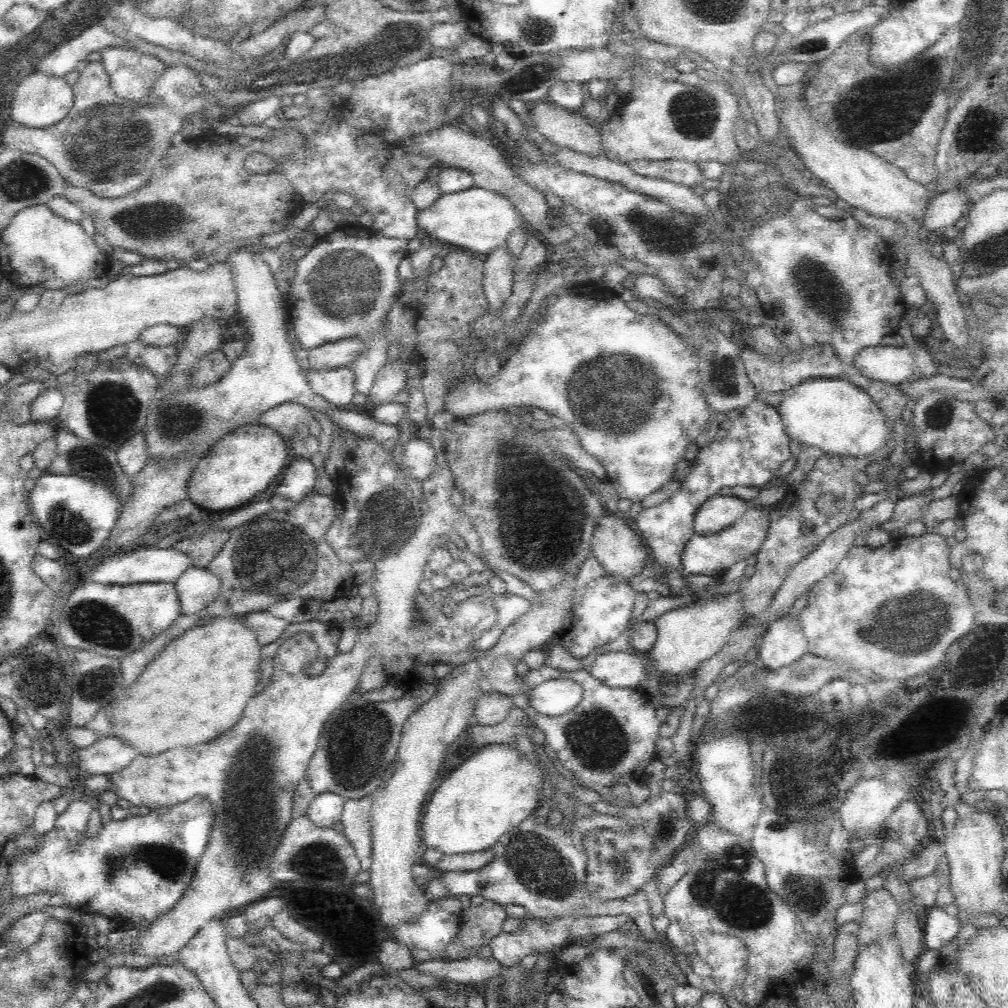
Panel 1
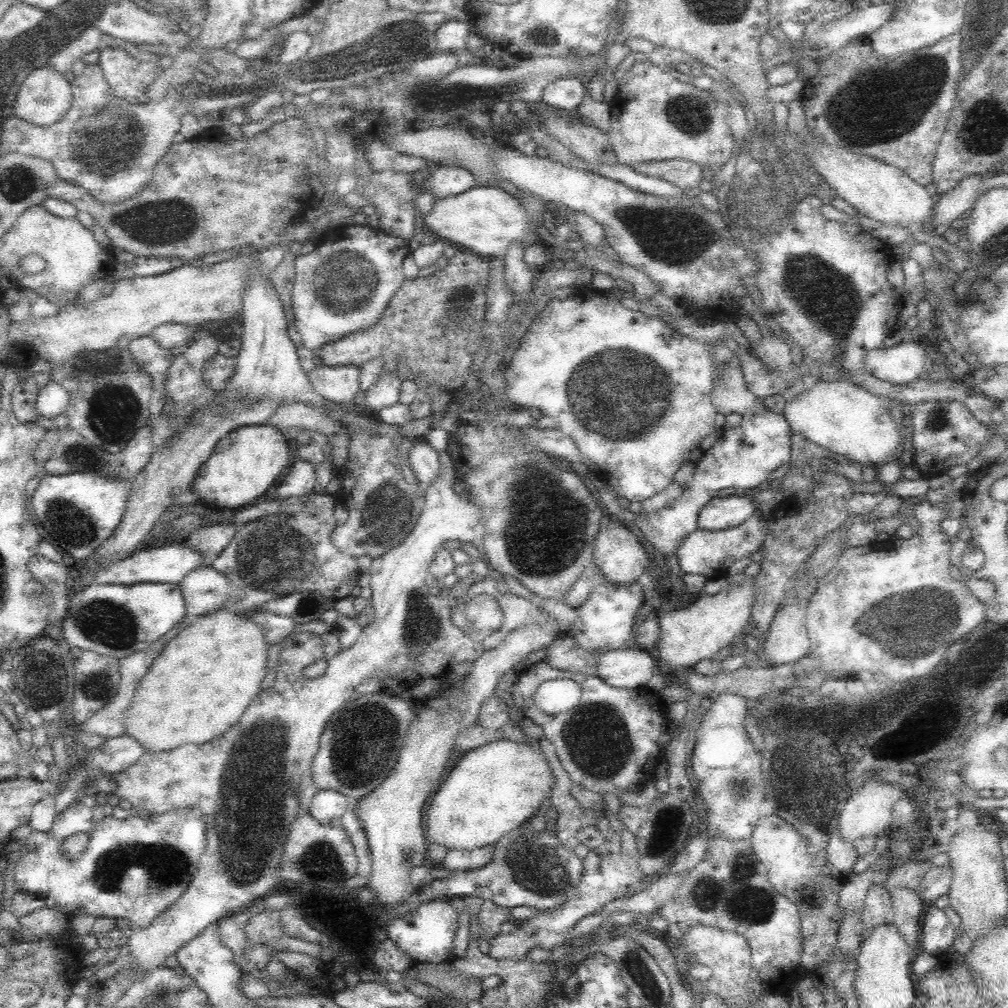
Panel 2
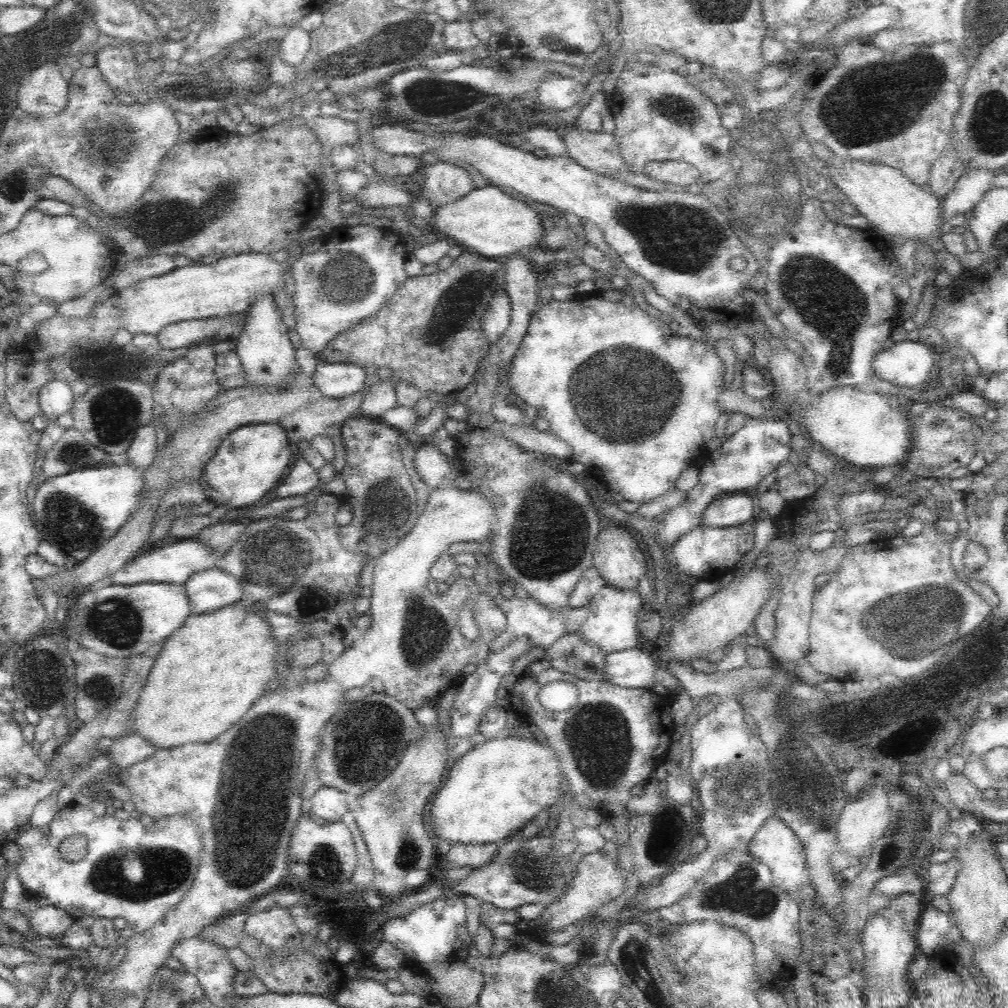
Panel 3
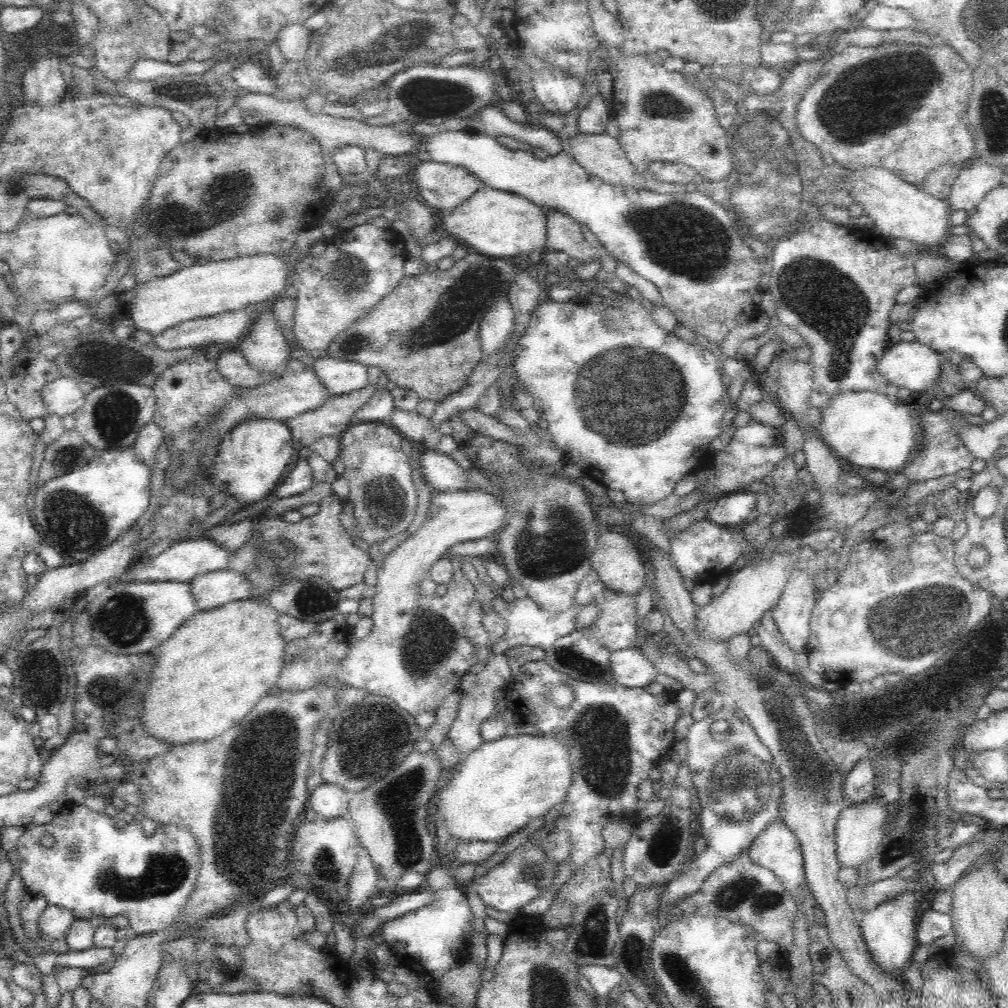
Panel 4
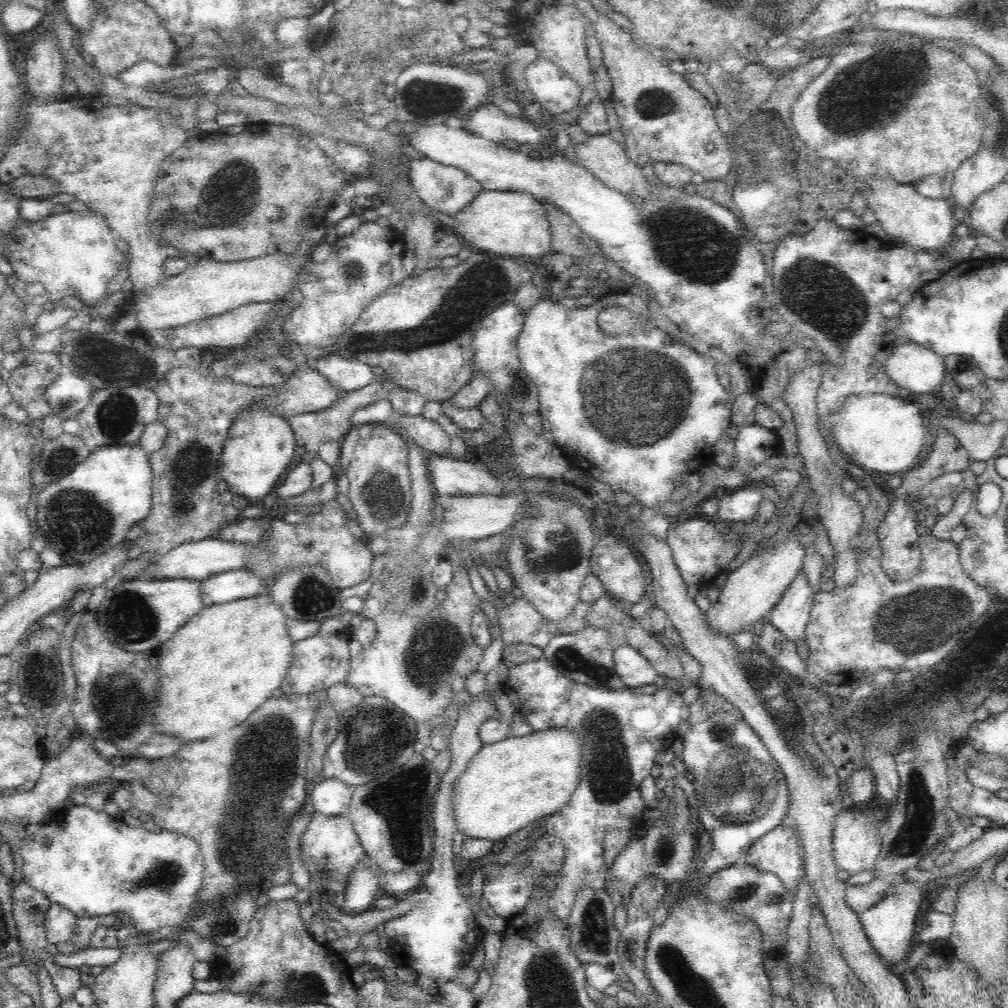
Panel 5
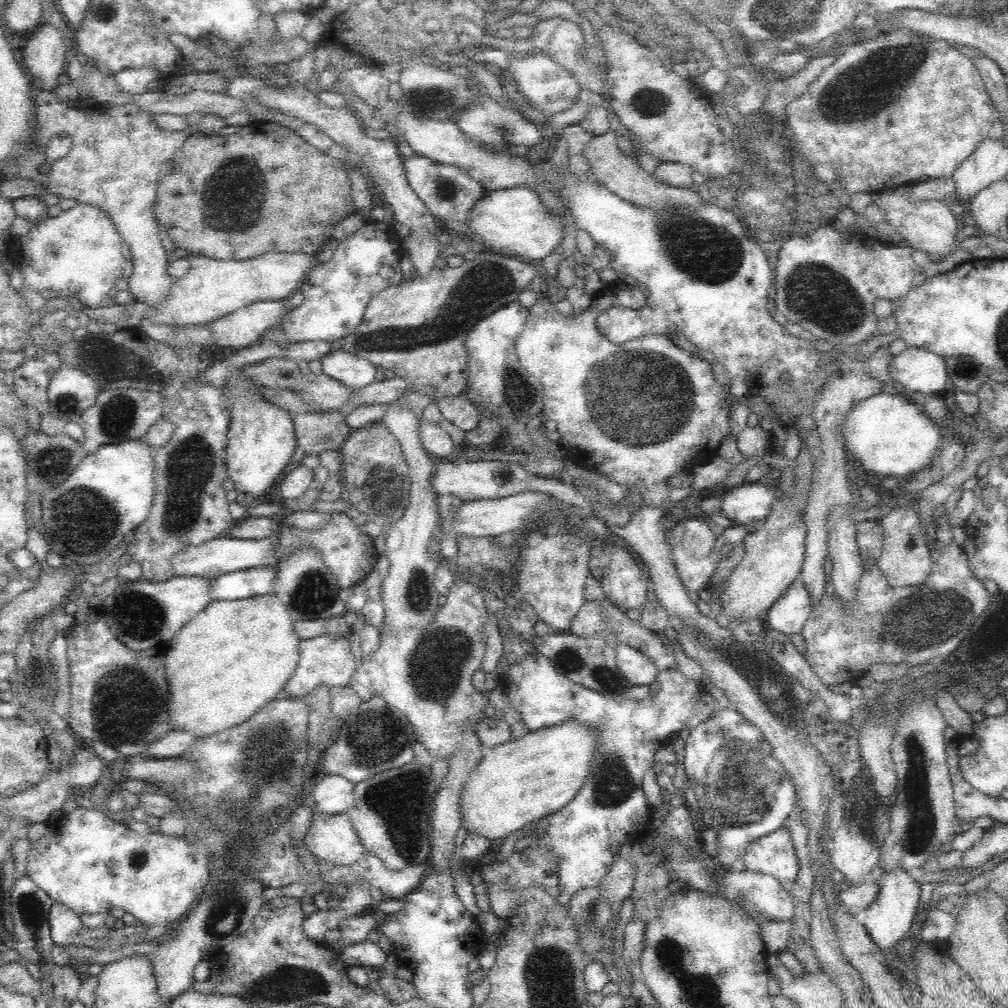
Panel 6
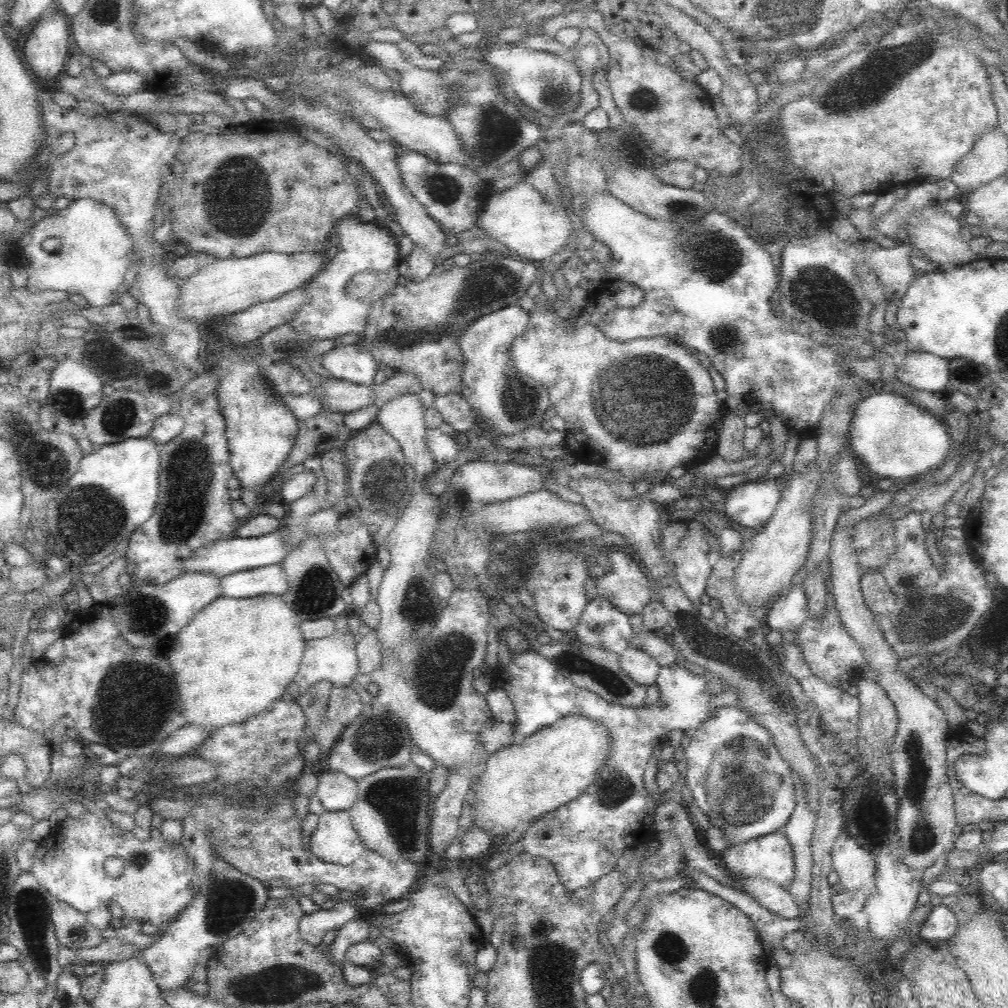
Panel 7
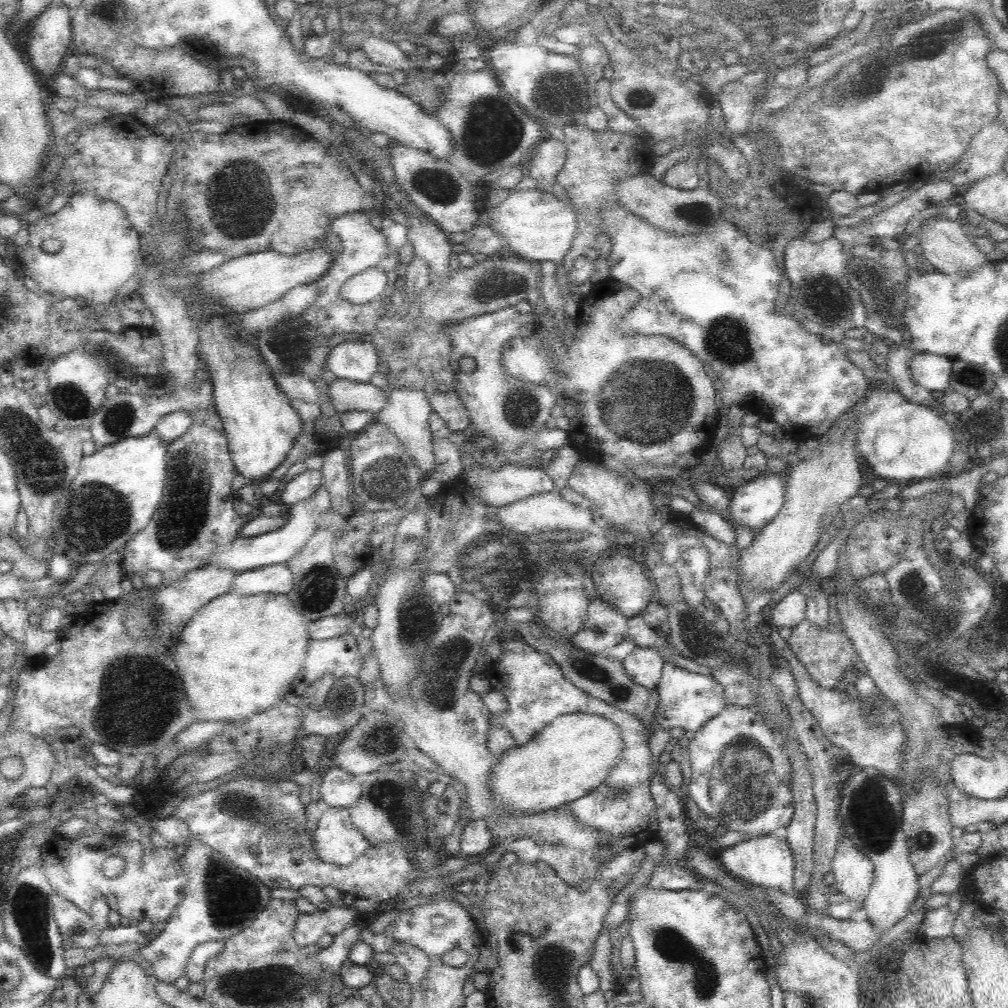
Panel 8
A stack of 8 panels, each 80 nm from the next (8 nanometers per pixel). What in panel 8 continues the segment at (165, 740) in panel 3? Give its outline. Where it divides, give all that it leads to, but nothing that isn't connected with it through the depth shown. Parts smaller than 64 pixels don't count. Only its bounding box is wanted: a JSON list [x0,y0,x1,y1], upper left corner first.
[174,591,310,723]

